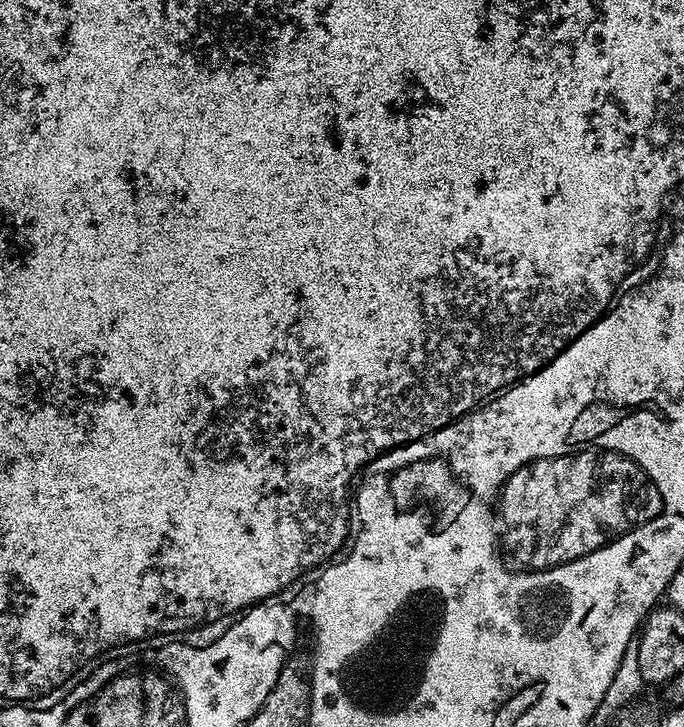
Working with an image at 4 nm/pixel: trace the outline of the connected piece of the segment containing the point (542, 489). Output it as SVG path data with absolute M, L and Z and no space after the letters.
M576 444L576 448L548 452L548 456L532 456L532 460L516 464L512 476L504 476L500 500L496 500L496 536L504 540L504 552L512 556L512 564L524 568L524 580L556 580L556 576L548 576L548 568L564 568L564 560L580 560L584 552L616 544L620 536L636 532L640 524L648 524L664 512L668 512L668 492L636 456L628 456L620 448L604 448L604 444Z

